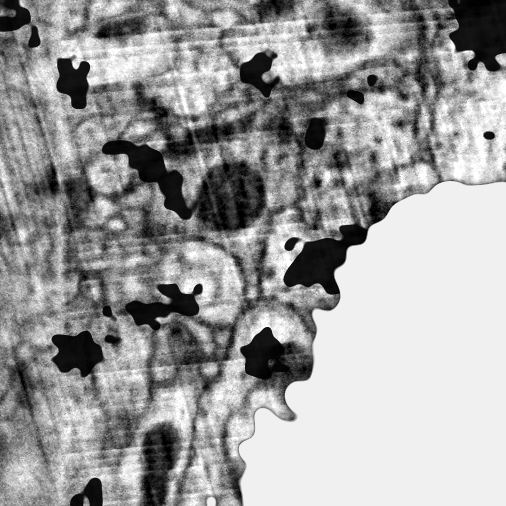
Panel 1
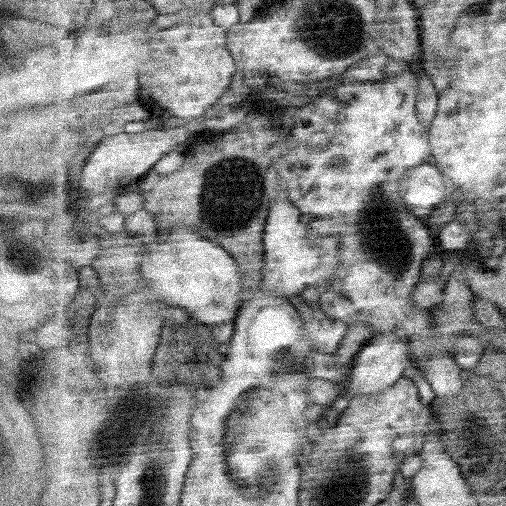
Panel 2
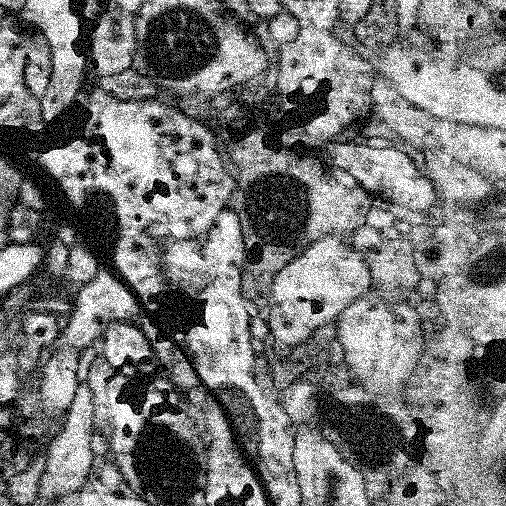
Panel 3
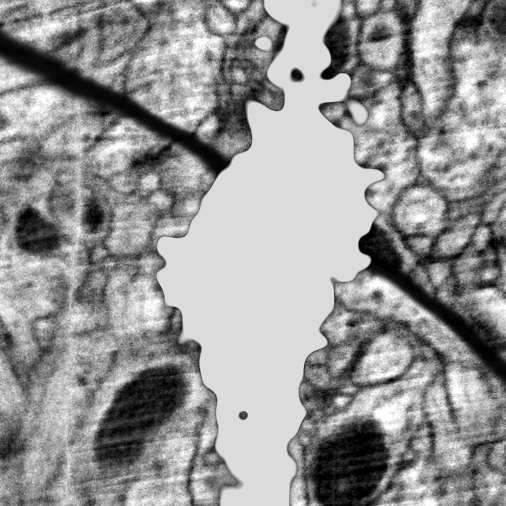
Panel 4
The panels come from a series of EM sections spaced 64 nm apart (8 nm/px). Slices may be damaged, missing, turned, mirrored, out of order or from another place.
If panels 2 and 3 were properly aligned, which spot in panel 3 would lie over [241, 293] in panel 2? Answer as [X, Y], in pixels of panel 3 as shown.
[264, 312]

